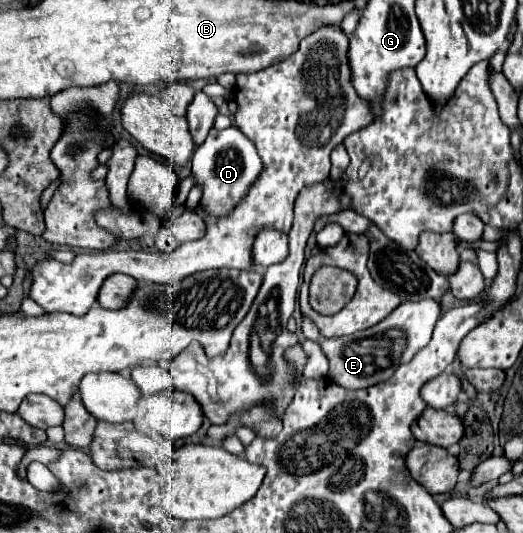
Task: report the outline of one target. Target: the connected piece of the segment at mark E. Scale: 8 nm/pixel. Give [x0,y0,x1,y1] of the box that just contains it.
[301,299,441,389]

